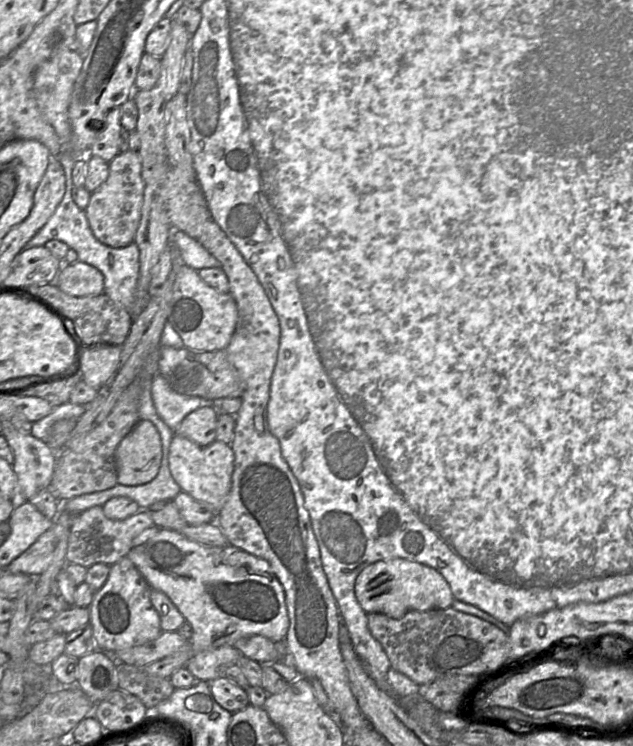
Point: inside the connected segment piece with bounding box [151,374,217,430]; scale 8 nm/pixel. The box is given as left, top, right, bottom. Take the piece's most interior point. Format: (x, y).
(172, 408)

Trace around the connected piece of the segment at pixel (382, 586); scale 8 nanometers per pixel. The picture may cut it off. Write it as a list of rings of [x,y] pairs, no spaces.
[[[406,559],[375,562],[360,572],[354,586],[356,599],[367,613],[402,618],[411,611],[429,611],[452,607],[454,597],[445,578],[435,569]]]

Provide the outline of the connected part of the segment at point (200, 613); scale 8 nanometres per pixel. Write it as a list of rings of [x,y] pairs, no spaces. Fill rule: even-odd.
[[[152,526],[132,541],[127,557],[152,589],[165,593],[193,627],[193,636],[180,651],[144,667],[153,676],[170,678],[171,675],[197,653],[223,645],[234,646],[241,638],[261,635],[273,642],[281,642],[289,628],[284,589],[269,562],[232,545],[204,546],[186,538],[181,532]]]

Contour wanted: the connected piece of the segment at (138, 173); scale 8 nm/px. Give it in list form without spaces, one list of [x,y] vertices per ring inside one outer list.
[[[127,150],[109,162],[109,175],[105,182],[90,195],[85,209],[94,236],[103,244],[120,248],[134,241],[141,219],[145,183],[139,152]]]

